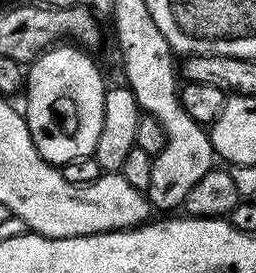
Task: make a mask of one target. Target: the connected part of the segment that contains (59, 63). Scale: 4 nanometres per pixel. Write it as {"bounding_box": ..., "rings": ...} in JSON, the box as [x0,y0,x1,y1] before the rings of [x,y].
{"bounding_box":[25,43,108,167],"rings":[[[60,43],[30,62],[25,73],[29,135],[41,159],[56,167],[92,156],[101,135],[108,86],[103,85],[103,73],[91,57],[88,50],[74,43]]]}

